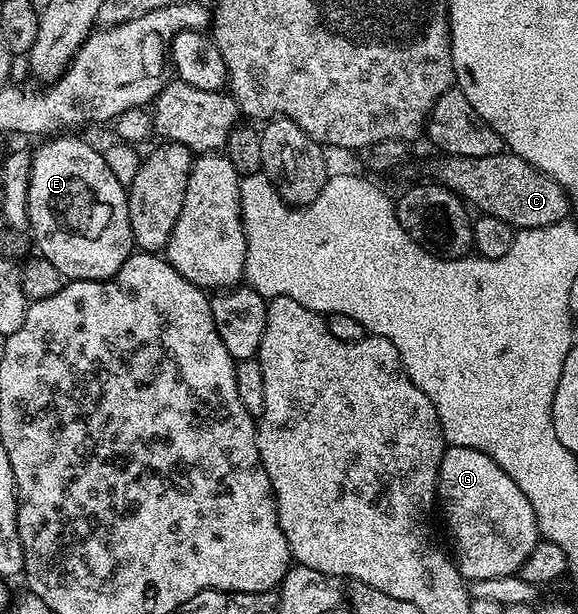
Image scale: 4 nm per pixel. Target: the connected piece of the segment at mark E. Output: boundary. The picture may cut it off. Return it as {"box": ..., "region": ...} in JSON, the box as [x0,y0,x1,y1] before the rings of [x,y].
{"box":[27,134,135,280],"region":[[[58,134],[47,144],[42,144],[31,155],[31,172],[30,181],[27,188],[27,216],[30,219],[29,235],[34,235],[34,240],[38,243],[37,251],[48,262],[52,262],[52,266],[56,266],[56,270],[60,270],[60,274],[67,280],[109,280],[115,276],[120,270],[120,266],[124,266],[124,262],[135,251],[134,239],[132,238],[132,226],[128,222],[128,198],[126,197],[128,188],[116,180],[116,177],[108,168],[103,153],[93,148],[84,140],[76,140],[72,134]]]}

